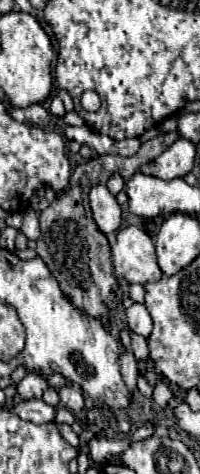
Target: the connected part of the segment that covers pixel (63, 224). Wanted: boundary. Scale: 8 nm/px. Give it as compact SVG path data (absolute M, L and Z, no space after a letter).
M176 131L170 133L160 133L156 139L146 141L138 155L134 157L120 157L120 155L100 155L96 159L90 159L82 165L78 165L72 173L72 179L68 187L56 195L56 199L40 213L40 231L42 237L36 241L36 253L38 257L48 265L50 273L56 277L62 293L72 301L72 305L80 311L84 311L88 317L100 319L102 325L108 329L110 327L110 305L114 301L118 283L114 277L114 267L112 267L112 253L110 253L110 243L100 229L96 229L96 223L92 221L92 211L86 201L86 193L92 185L96 183L106 183L108 175L118 173L124 175L128 181L136 169L158 157L162 151L166 151L180 135Z

